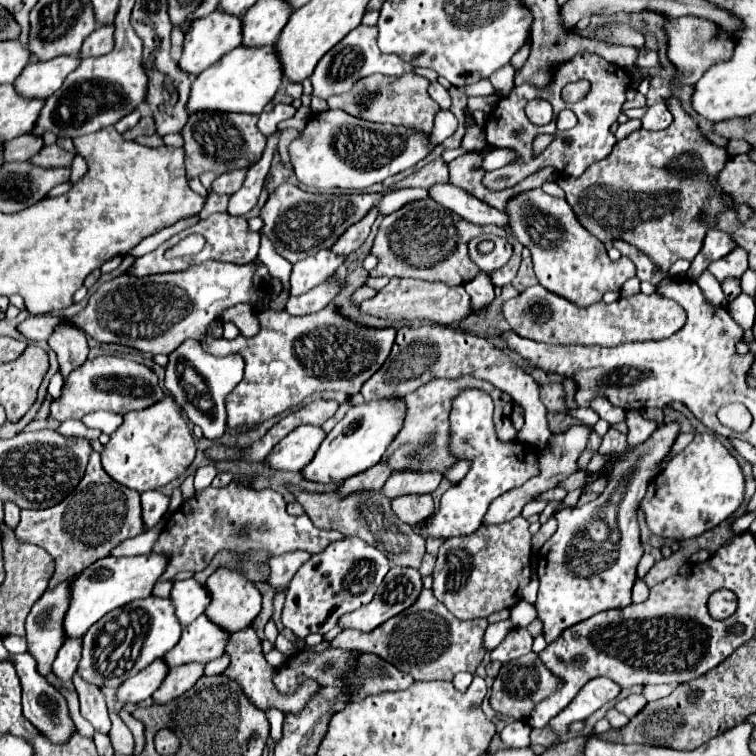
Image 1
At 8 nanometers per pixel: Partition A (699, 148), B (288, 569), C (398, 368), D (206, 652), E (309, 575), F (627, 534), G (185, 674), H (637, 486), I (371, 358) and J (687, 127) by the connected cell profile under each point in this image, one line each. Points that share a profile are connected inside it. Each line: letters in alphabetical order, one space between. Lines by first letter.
A J
B
C
D
E
F H
G
I

